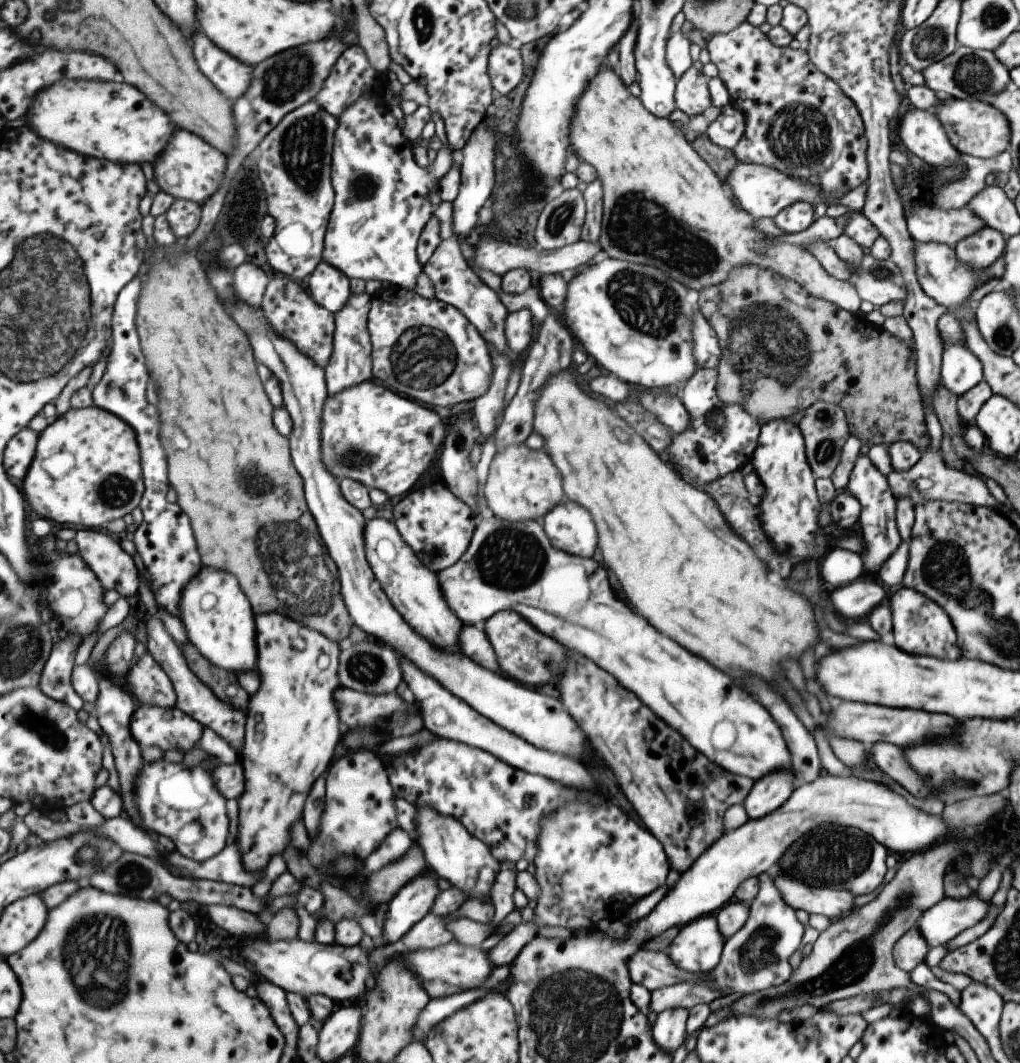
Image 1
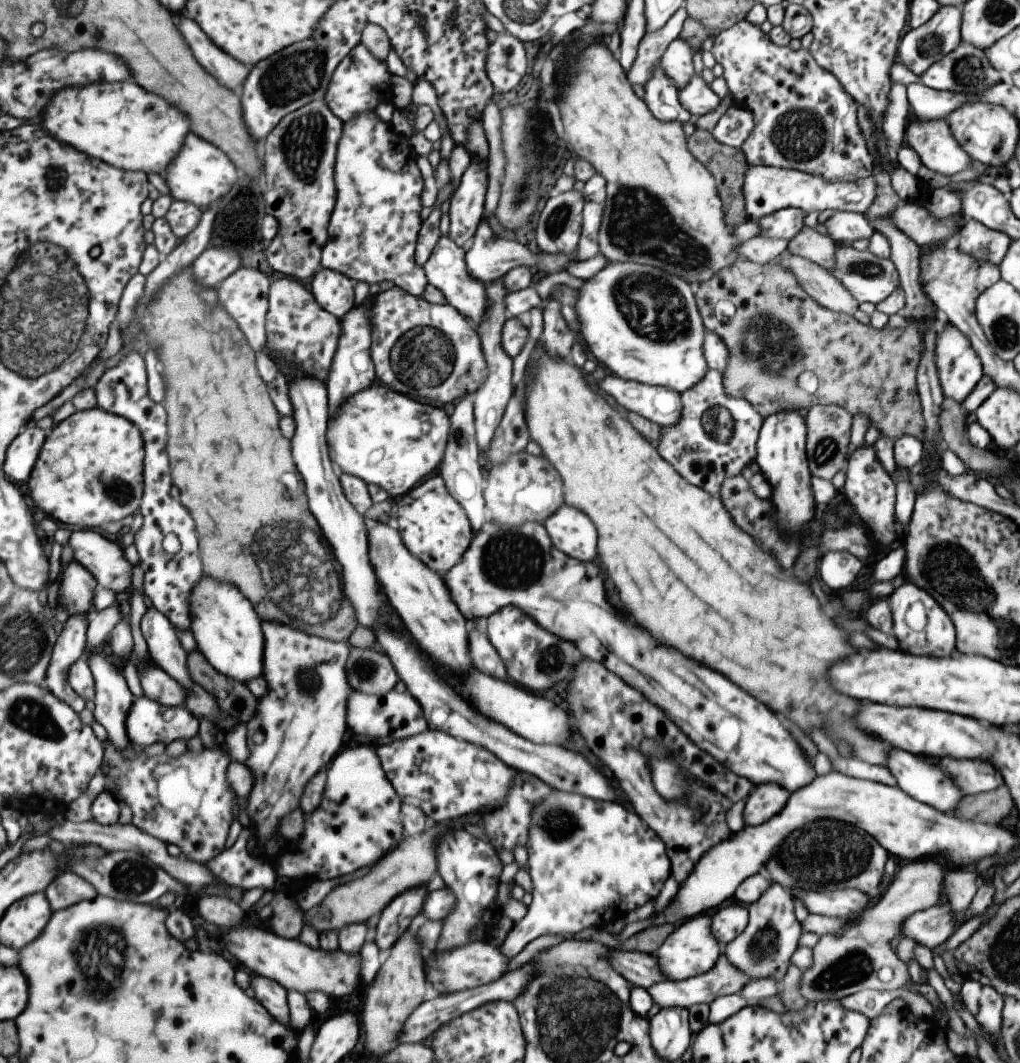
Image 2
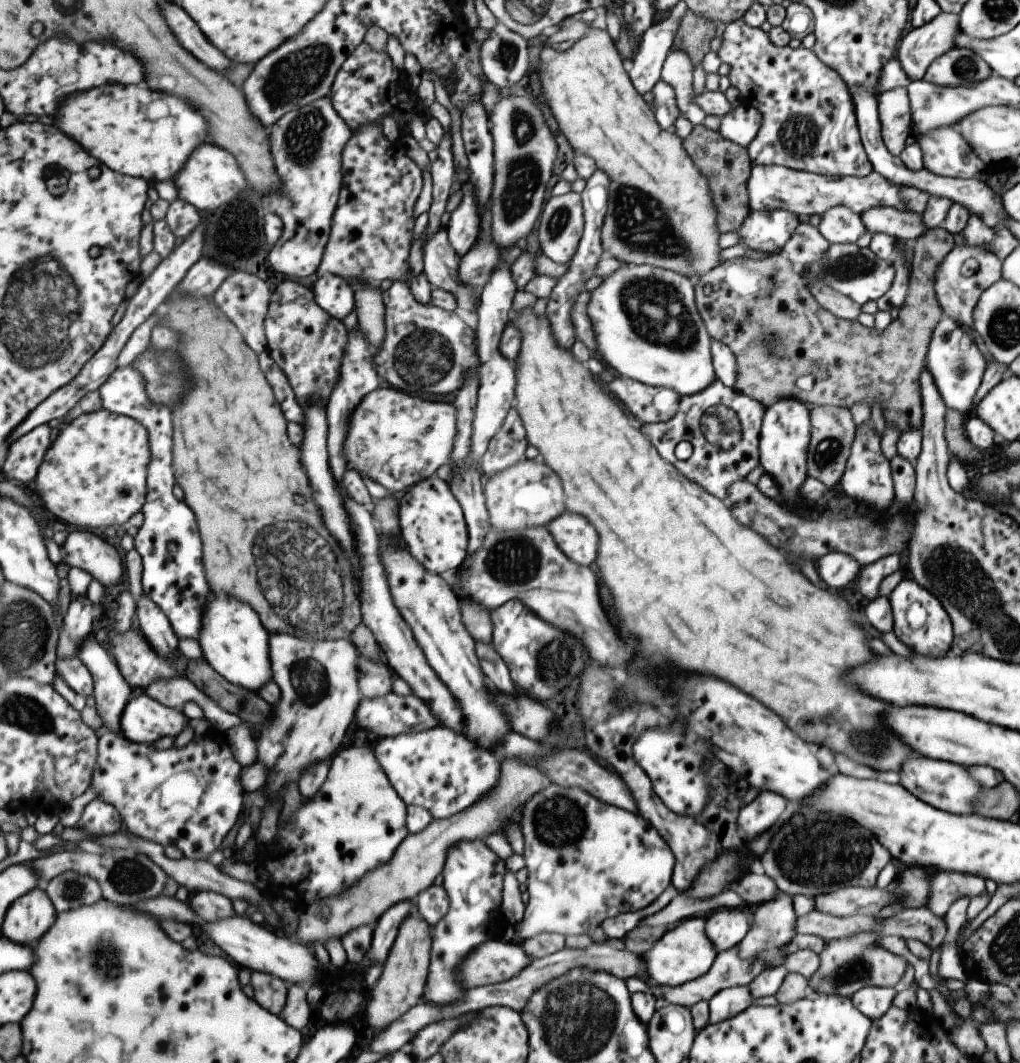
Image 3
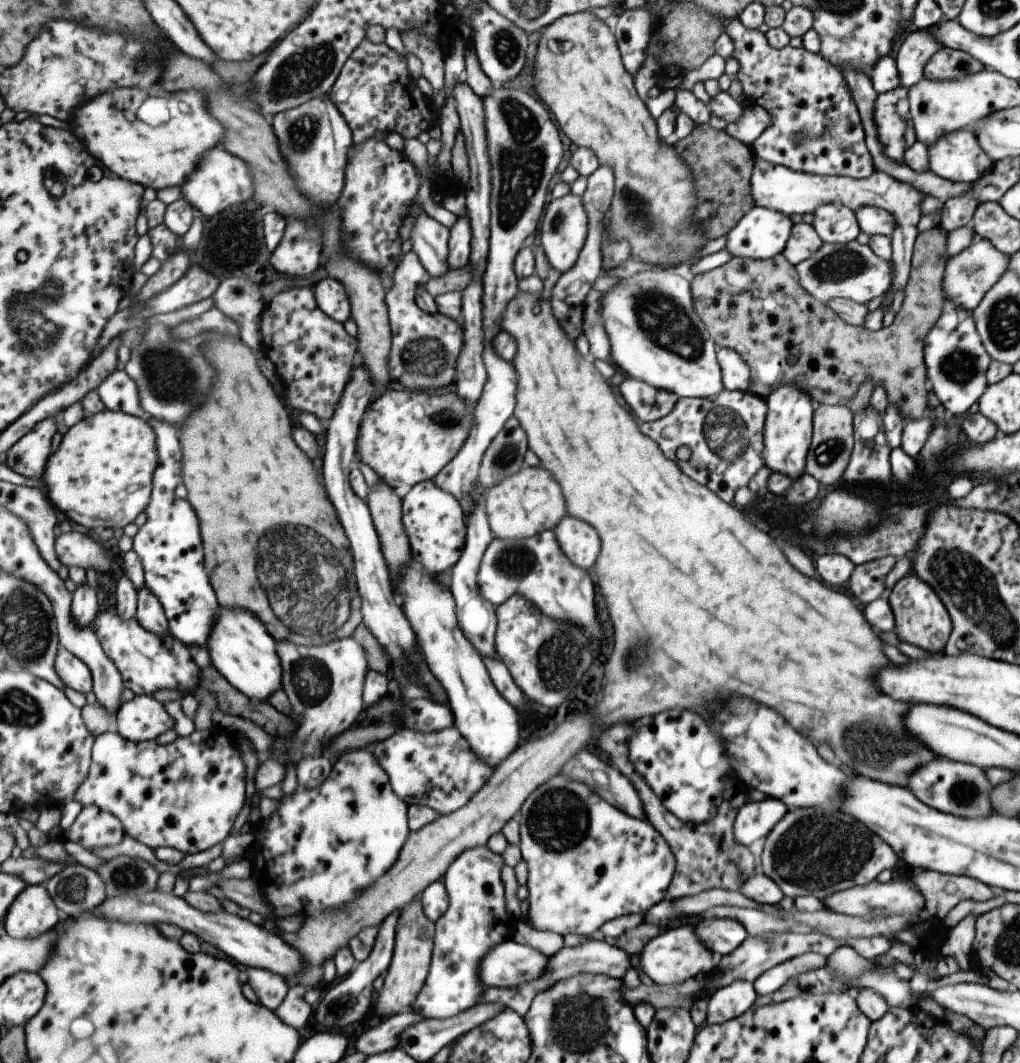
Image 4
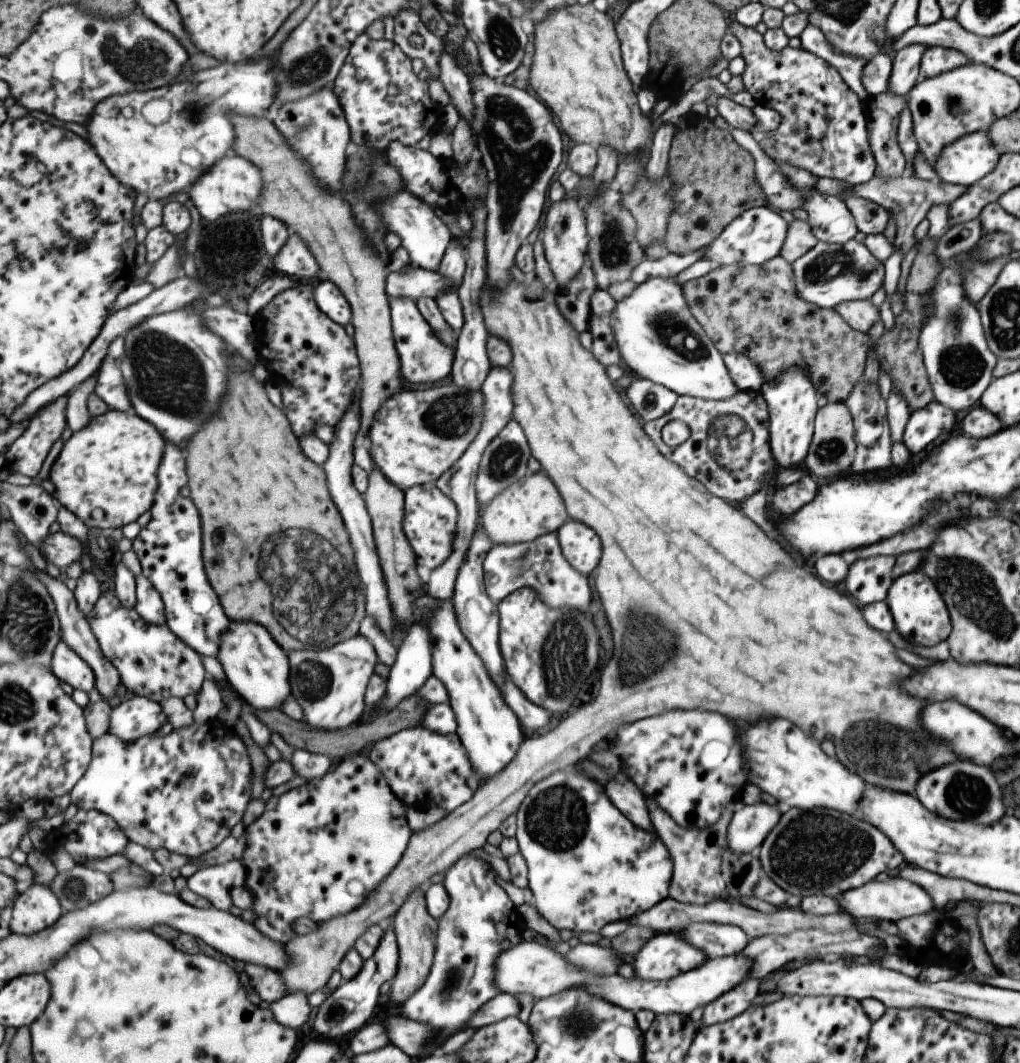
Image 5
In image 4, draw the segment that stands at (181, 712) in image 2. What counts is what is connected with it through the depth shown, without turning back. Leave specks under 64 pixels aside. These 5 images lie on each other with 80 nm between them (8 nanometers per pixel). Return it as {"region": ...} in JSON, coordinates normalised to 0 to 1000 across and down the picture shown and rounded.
{"region":[[[131,654],[114,672],[115,689],[129,697],[152,697],[164,687],[173,685],[173,677],[150,654]]]}

